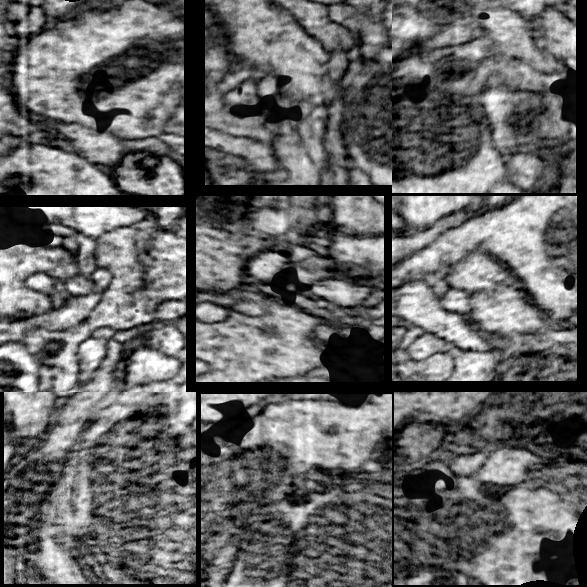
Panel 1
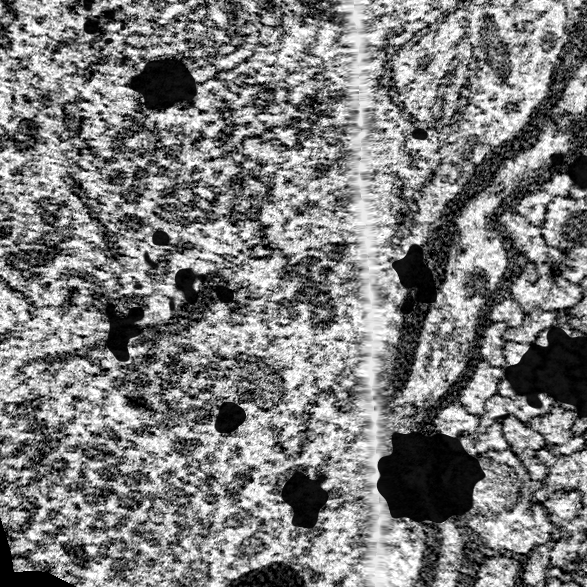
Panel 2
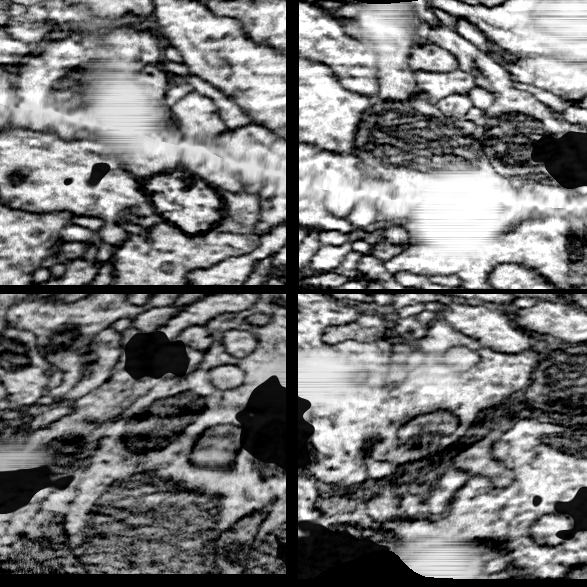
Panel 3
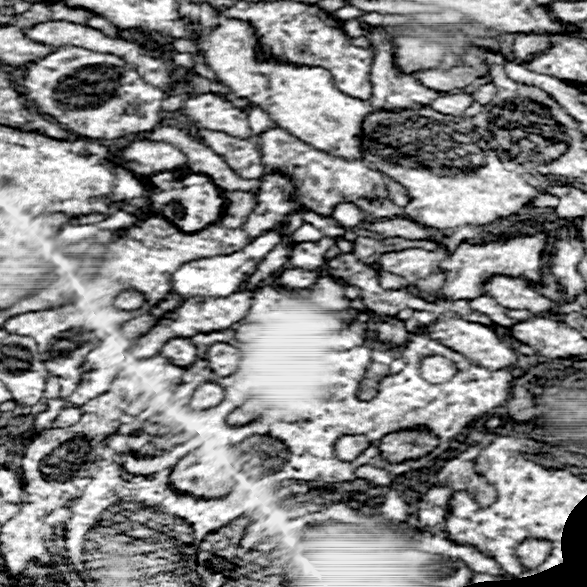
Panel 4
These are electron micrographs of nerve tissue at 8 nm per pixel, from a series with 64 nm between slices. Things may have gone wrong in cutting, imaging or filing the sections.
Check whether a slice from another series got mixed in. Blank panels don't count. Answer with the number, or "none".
2

